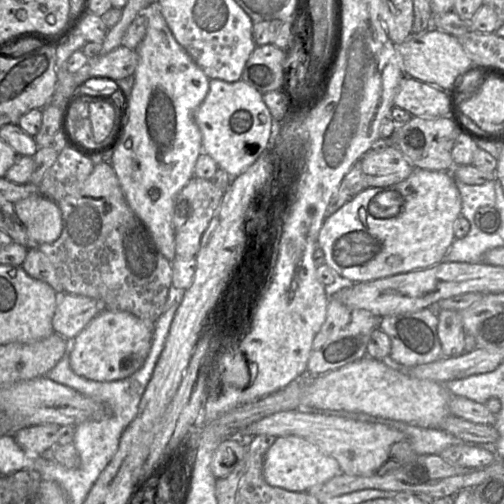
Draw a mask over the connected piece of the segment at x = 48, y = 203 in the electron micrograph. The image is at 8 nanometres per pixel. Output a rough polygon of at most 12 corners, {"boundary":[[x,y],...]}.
{"boundary":[[42,194],[14,203],[32,244],[62,232],[57,203]]}

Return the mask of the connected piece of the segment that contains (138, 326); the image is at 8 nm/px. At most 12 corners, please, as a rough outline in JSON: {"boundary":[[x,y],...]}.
{"boundary":[[101,311],[71,341],[72,371],[129,377],[149,354],[154,324]]}

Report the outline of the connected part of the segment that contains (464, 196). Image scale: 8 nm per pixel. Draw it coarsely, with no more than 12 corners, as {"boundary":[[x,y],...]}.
{"boundary":[[459,180],[461,215],[475,223],[480,207],[495,207],[494,181],[468,185]]}

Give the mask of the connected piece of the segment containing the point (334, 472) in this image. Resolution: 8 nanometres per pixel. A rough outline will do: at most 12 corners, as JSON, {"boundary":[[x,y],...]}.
{"boundary":[[298,436],[264,457],[272,487],[307,492],[342,474],[336,459]]}

